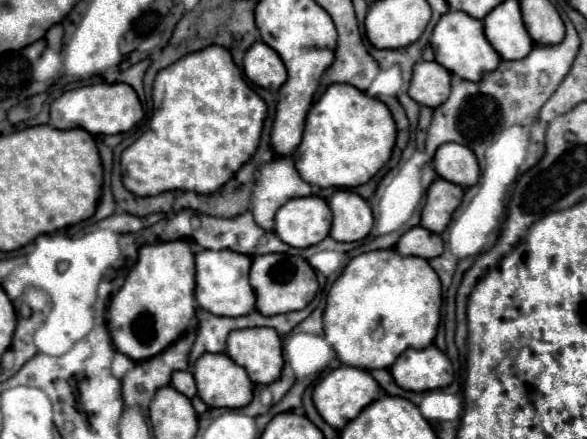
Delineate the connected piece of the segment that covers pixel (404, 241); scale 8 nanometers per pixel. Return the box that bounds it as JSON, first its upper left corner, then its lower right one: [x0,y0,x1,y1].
[396,225,444,259]

